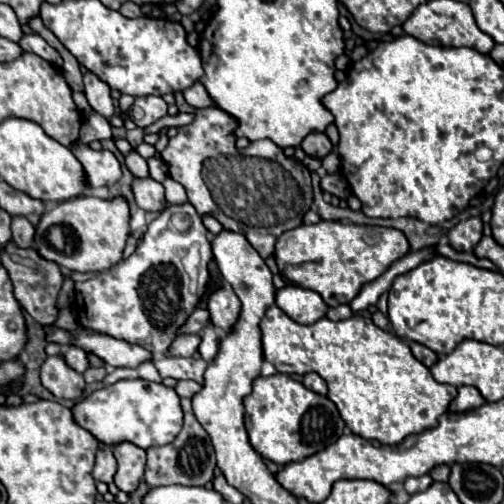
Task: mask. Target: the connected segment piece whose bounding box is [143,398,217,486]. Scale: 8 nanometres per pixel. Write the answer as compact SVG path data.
M181 398L181 408L185 414L185 424L183 424L183 430L177 434L177 438L171 444L147 448L147 466L145 466L143 480L149 486L165 486L165 484L205 486L207 482L213 480L213 470L217 466L217 458L215 458L211 438L207 436L205 428L197 422L197 418L191 410L189 398Z

